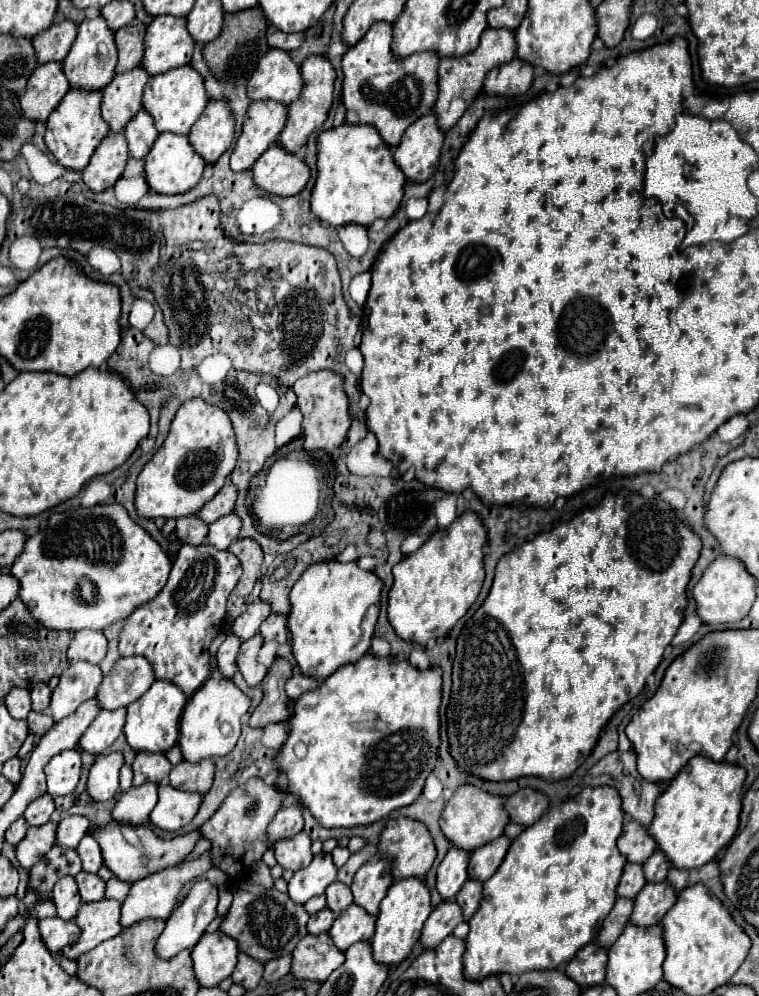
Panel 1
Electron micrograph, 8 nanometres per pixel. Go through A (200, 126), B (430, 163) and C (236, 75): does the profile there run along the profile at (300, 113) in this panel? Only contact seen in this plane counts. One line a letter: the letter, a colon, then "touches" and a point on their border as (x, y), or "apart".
A: apart
B: apart
C: apart

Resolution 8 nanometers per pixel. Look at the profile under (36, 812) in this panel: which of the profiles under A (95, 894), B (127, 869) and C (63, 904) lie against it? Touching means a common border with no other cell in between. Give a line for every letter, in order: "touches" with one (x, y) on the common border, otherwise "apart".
A: apart
B: apart
C: apart

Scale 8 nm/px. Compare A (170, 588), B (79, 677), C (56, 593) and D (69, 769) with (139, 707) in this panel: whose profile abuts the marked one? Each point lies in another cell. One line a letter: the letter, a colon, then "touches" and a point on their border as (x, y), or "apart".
A: touches (173, 684)
B: apart
C: apart
D: apart

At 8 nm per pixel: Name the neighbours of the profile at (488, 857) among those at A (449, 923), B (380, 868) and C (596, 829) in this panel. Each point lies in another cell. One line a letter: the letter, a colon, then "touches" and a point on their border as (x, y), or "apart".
A: apart
B: apart
C: touches (499, 865)

